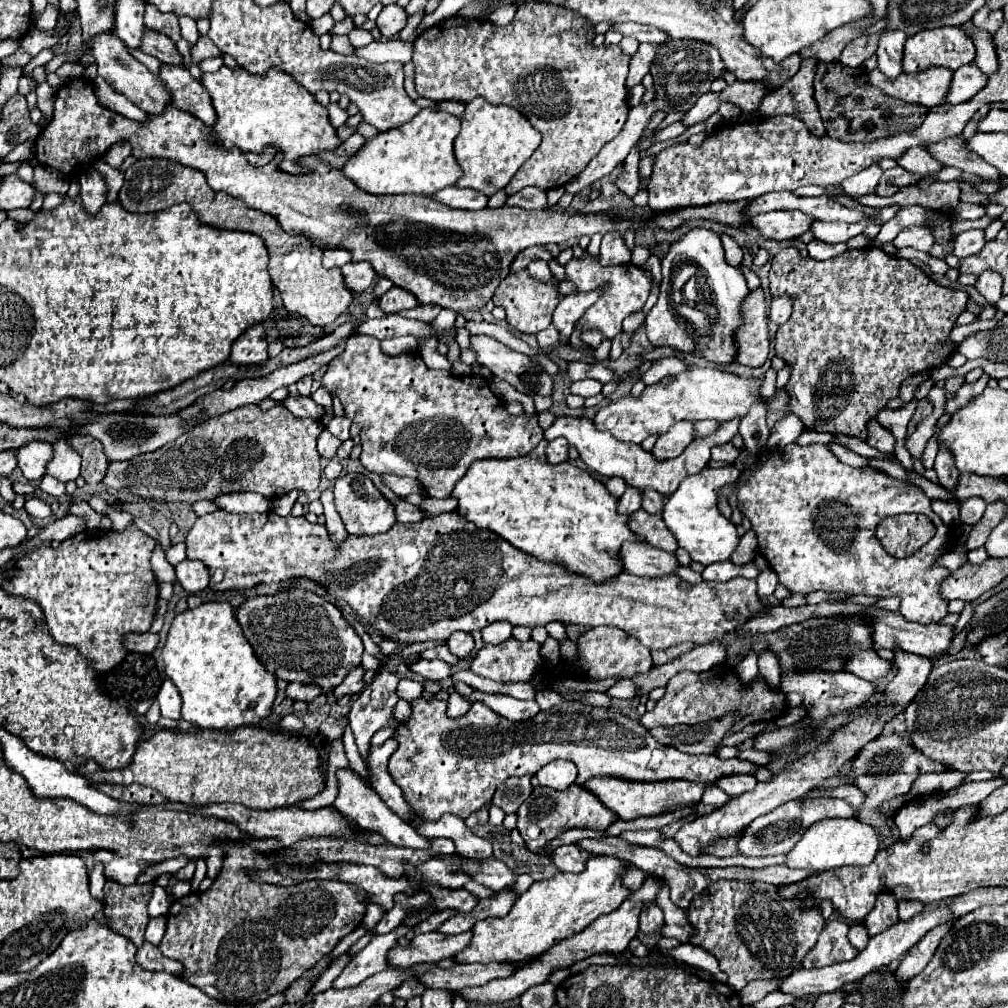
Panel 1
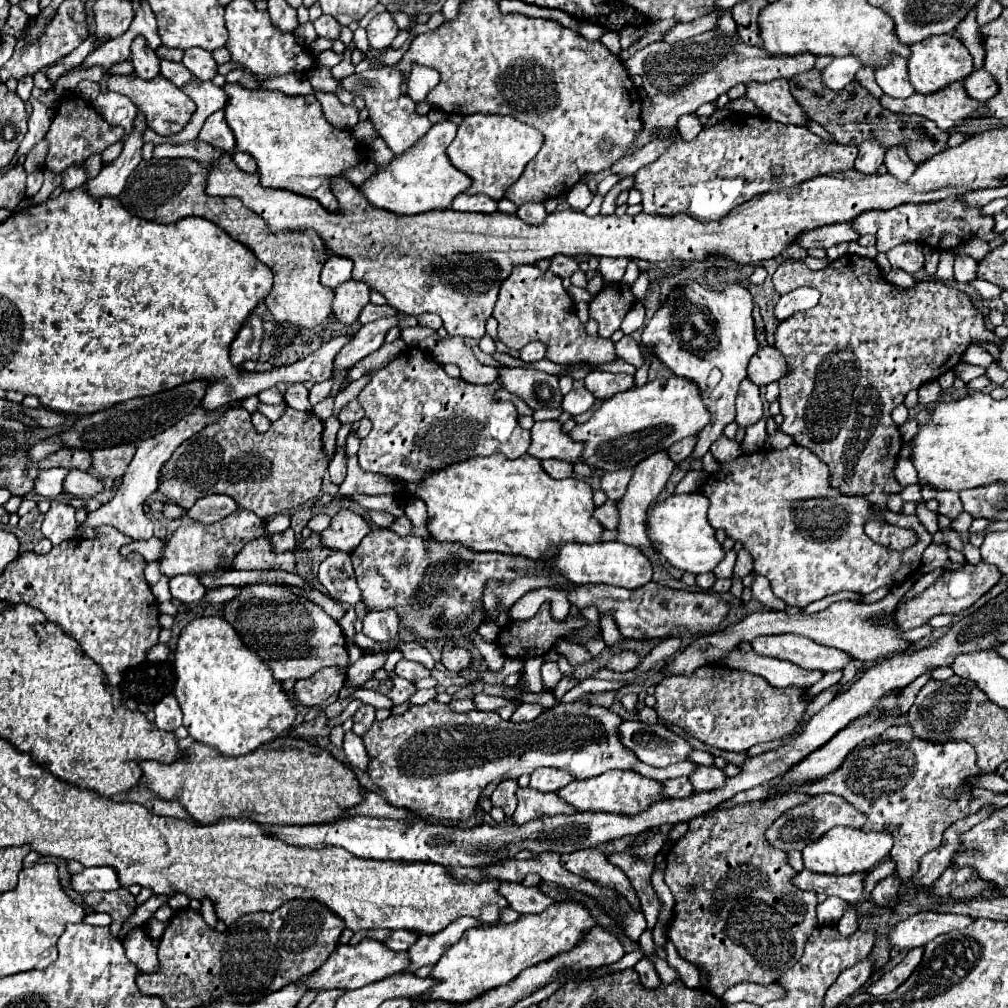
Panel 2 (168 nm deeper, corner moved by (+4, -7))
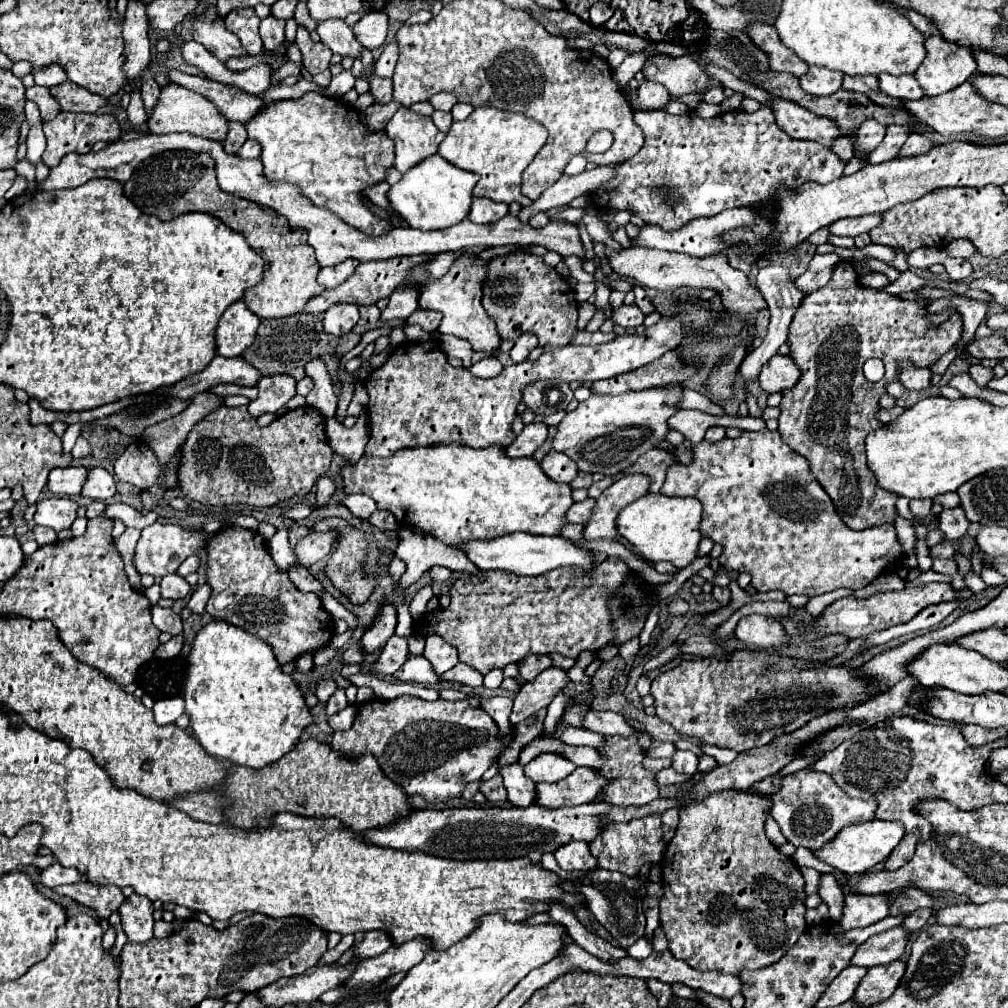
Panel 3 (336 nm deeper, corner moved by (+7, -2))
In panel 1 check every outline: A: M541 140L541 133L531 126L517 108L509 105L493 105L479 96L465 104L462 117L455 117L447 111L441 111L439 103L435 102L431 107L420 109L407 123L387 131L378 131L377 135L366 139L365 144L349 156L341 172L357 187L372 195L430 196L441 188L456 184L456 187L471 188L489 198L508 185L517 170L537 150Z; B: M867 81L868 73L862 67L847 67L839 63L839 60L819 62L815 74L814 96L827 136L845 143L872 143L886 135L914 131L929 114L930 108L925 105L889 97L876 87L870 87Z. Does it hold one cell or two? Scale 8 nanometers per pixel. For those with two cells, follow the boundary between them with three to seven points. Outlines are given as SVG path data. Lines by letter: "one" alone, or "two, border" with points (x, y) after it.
A: two, border (460, 117), (460, 129), (453, 141), (453, 156), (461, 171), (456, 183)
B: one

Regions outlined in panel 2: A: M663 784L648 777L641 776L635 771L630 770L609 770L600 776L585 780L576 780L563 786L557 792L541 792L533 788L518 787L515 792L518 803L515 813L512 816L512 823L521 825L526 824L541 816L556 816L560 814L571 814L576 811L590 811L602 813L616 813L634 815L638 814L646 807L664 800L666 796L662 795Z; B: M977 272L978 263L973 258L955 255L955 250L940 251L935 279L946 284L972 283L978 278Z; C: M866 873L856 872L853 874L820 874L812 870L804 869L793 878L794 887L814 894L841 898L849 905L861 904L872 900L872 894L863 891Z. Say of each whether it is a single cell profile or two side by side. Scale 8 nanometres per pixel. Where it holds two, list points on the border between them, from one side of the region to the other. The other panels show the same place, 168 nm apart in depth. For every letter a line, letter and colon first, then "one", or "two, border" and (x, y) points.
A: two, border (556, 792), (556, 795), (566, 801), (575, 811)
B: two, border (956, 255), (953, 261), (953, 280), (955, 283)
C: one

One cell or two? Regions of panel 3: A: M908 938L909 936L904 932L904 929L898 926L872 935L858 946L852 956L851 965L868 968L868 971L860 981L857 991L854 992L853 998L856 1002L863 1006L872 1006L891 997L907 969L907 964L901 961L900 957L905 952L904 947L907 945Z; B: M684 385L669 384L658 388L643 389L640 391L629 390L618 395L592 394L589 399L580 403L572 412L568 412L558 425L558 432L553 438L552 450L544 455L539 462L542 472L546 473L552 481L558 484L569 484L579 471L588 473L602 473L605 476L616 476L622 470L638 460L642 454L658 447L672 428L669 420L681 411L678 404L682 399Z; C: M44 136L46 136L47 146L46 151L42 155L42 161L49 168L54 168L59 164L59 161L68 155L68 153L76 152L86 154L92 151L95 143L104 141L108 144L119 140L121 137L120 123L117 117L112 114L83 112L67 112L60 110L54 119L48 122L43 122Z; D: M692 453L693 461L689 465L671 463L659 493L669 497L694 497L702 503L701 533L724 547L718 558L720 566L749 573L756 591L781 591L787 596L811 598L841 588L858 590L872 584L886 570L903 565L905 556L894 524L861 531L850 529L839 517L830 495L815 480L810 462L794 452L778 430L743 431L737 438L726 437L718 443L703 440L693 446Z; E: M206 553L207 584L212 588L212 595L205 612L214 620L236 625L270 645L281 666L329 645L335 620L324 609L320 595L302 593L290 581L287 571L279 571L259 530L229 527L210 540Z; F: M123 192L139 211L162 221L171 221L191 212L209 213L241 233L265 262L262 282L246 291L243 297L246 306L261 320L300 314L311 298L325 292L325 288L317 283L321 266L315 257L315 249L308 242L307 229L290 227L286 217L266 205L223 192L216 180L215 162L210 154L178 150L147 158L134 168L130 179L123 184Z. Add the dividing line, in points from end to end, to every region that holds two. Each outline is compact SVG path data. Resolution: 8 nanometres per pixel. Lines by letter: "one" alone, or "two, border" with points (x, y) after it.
A: two, border (899, 959), (897, 958), (886, 964), (874, 965), (868, 968)
B: two, border (552, 450), (563, 452), (574, 462), (579, 470)
C: one
D: one
E: one
F: one

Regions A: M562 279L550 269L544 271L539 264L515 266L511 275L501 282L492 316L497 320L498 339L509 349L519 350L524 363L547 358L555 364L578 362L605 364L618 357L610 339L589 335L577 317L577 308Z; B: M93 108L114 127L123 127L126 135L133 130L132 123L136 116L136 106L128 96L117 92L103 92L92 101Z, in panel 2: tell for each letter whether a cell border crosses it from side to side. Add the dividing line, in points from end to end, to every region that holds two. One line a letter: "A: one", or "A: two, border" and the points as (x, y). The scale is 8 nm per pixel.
A: two, border (519, 350), (529, 341), (538, 340), (544, 346), (544, 357)
B: one

